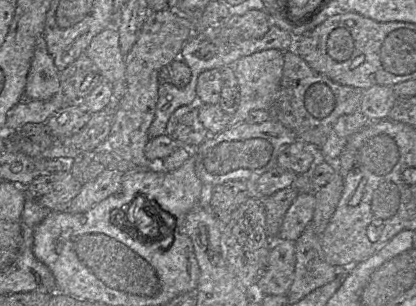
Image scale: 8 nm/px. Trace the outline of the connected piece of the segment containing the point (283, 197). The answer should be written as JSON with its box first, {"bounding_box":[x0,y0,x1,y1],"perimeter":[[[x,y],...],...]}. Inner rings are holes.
{"bounding_box":[263,187,298,240],"perimeter":[[[287,187],[263,199],[266,230],[271,240],[278,239],[286,212],[298,194],[292,187]]]}

